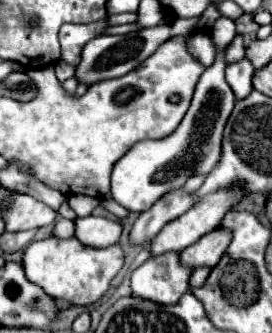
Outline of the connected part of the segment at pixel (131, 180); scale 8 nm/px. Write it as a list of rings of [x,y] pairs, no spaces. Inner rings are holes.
[[[219,17],[215,21],[211,29],[211,39],[217,49],[215,63],[201,75],[195,89],[195,97],[183,123],[179,125],[179,131],[161,141],[139,141],[123,159],[119,159],[119,163],[115,163],[111,175],[111,197],[125,209],[147,211],[155,203],[155,199],[159,199],[175,187],[183,187],[189,175],[209,173],[211,167],[215,167],[215,163],[219,161],[223,127],[235,105],[235,93],[225,81],[225,51],[227,45],[233,41],[235,33],[237,31],[233,19]]]

